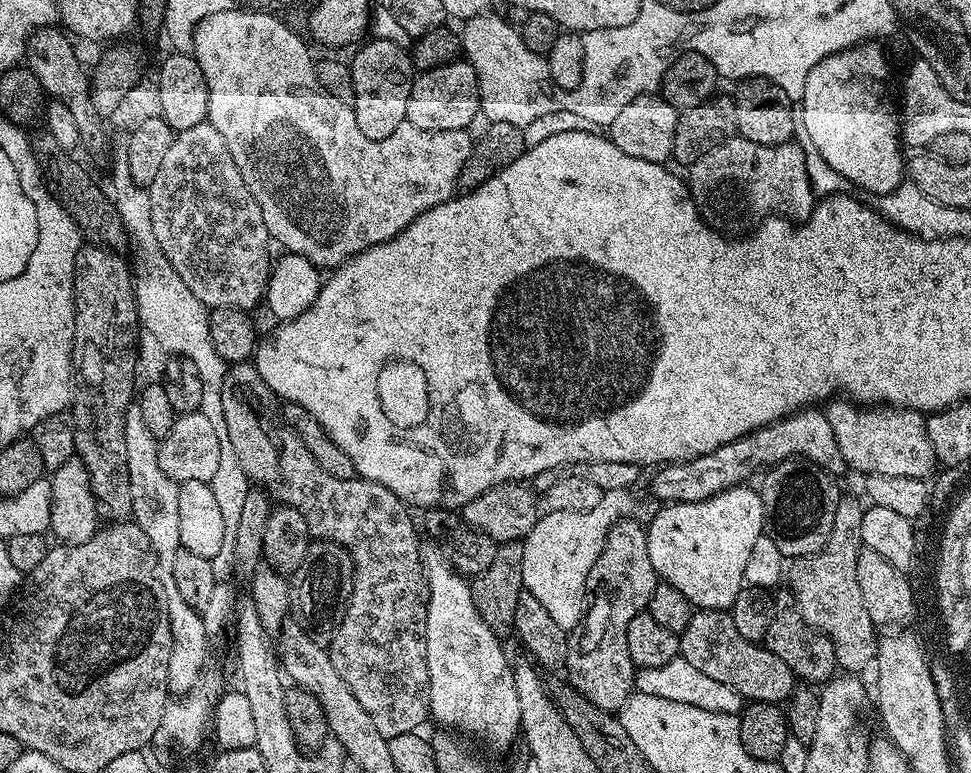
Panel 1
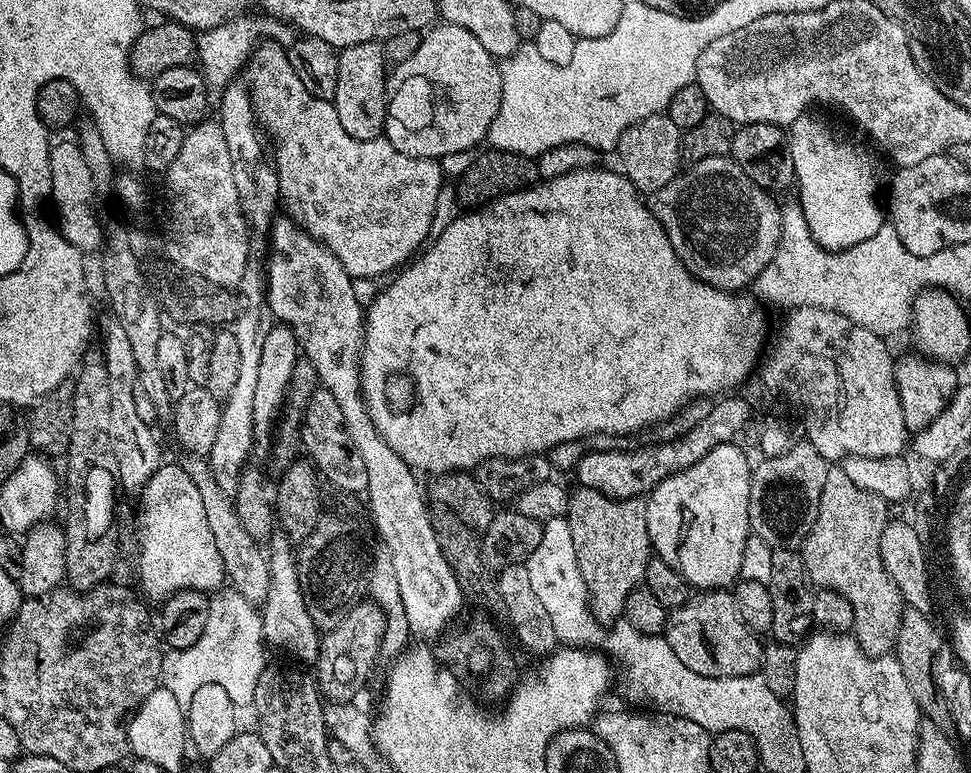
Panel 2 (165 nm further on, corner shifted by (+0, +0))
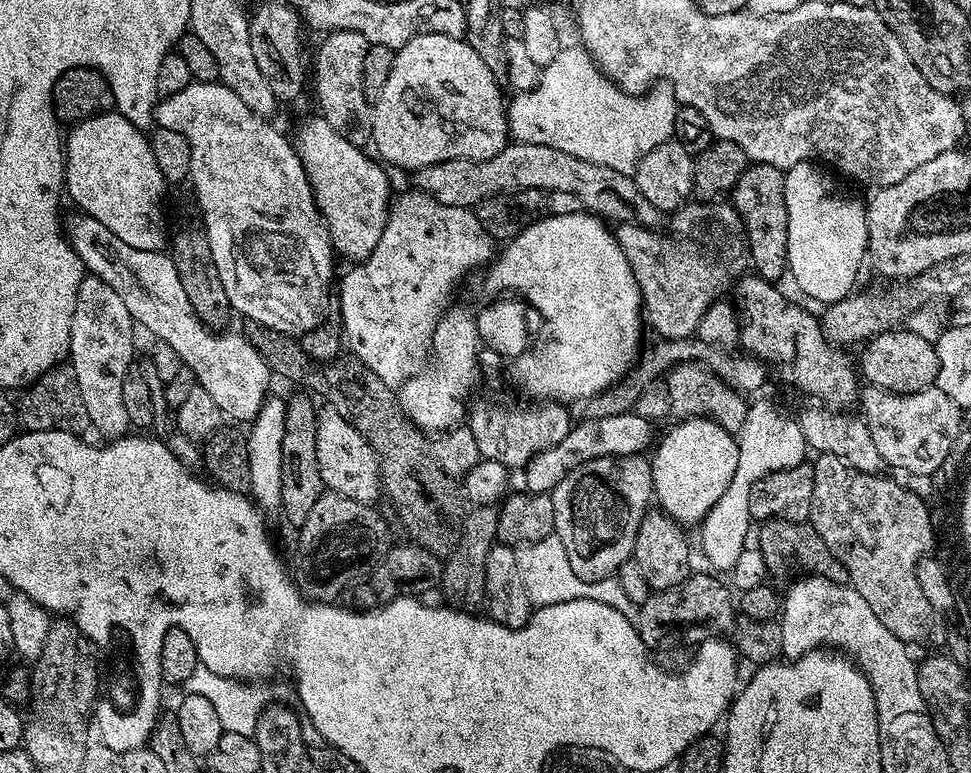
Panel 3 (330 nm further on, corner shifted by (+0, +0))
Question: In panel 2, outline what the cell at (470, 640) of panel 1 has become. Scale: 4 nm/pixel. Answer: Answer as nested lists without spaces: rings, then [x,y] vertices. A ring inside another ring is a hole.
[[[287,218],[277,219],[275,223],[273,223],[270,229],[270,237],[271,236],[272,236],[272,253],[270,253],[268,256],[268,268],[266,267],[266,291],[268,294],[268,305],[270,306],[270,310],[272,311],[273,317],[275,317],[275,319],[279,321],[281,325],[288,327],[288,329],[291,330],[291,332],[296,335],[296,342],[300,346],[301,353],[303,353],[303,355],[307,357],[308,361],[313,364],[314,368],[317,371],[317,374],[319,376],[319,383],[326,390],[330,390],[330,394],[334,394],[334,399],[337,400],[338,406],[342,406],[342,418],[344,419],[344,425],[346,426],[346,430],[348,431],[348,437],[352,440],[352,444],[358,450],[358,454],[362,454],[362,462],[364,463],[364,465],[366,466],[366,470],[368,471],[368,491],[366,493],[366,499],[368,499],[368,508],[370,511],[372,511],[373,521],[371,520],[371,523],[374,525],[374,528],[375,528],[374,523],[376,523],[377,529],[375,528],[375,531],[378,533],[378,536],[379,536],[378,531],[380,531],[380,536],[382,539],[384,539],[385,546],[388,547],[388,548],[385,548],[387,555],[391,556],[392,561],[394,562],[394,574],[398,574],[398,590],[402,590],[402,606],[404,607],[404,613],[406,614],[406,618],[408,619],[409,633],[416,634],[416,632],[421,632],[421,634],[424,636],[437,635],[436,637],[439,637],[441,633],[443,633],[445,629],[449,627],[449,625],[447,626],[447,624],[450,623],[451,620],[454,619],[455,616],[459,614],[460,607],[462,606],[465,607],[466,601],[464,599],[464,591],[462,591],[461,588],[458,586],[458,578],[454,578],[454,574],[450,570],[450,566],[448,565],[448,563],[446,562],[446,558],[442,554],[442,546],[438,546],[438,538],[436,537],[436,531],[434,530],[434,526],[432,525],[433,513],[431,511],[428,512],[428,508],[430,509],[430,504],[429,504],[429,501],[426,499],[426,492],[425,492],[425,489],[422,487],[422,484],[419,484],[419,482],[416,481],[416,479],[418,479],[417,473],[413,471],[413,469],[409,468],[408,463],[406,463],[402,458],[398,458],[398,454],[394,454],[394,450],[390,450],[390,446],[386,446],[386,442],[382,438],[382,434],[378,434],[378,430],[374,426],[374,422],[372,421],[372,419],[370,418],[370,414],[366,410],[366,402],[364,401],[364,396],[362,395],[362,386],[360,385],[360,355],[364,353],[364,318],[365,318],[366,312],[365,312],[365,309],[362,307],[362,304],[360,303],[358,298],[355,297],[354,286],[353,286],[354,277],[351,276],[350,273],[346,271],[346,269],[344,269],[344,267],[342,266],[342,262],[338,262],[338,258],[333,254],[333,252],[330,251],[330,249],[328,249],[325,246],[323,242],[321,242],[321,240],[314,239],[314,237],[312,237],[309,232],[299,228],[295,224],[295,222],[293,222],[293,220],[290,220]]]

